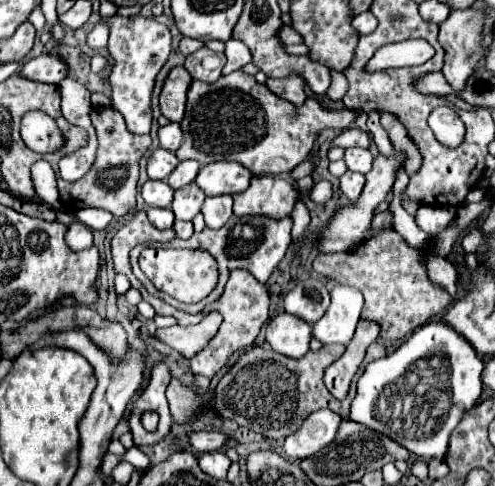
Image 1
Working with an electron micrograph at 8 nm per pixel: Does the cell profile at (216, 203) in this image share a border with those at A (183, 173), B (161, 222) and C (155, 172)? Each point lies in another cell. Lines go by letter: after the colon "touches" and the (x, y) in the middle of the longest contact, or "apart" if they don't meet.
A: apart
B: apart
C: apart

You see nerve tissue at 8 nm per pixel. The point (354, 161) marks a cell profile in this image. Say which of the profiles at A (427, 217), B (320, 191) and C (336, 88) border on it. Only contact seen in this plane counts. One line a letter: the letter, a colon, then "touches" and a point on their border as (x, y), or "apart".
A: apart
B: apart
C: apart

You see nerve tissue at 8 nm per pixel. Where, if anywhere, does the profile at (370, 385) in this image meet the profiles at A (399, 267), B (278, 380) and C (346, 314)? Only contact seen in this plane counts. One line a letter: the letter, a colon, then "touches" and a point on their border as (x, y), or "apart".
A: touches (420, 327)
B: touches (349, 406)
C: apart

